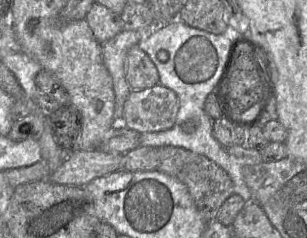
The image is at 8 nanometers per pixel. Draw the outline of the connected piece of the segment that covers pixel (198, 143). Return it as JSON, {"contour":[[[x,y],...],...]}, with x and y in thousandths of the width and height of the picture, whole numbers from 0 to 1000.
{"contour":[[[580,80],[580,84],[564,84],[557,92],[537,97],[537,101],[505,105],[492,147],[485,147],[482,155],[463,160],[450,176],[446,193],[456,206],[463,206],[505,269],[505,277],[515,294],[515,307],[518,307],[518,353],[564,378],[583,416],[583,466],[580,466],[573,513],[570,513],[567,529],[557,542],[541,546],[541,550],[463,559],[456,571],[456,613],[482,613],[482,618],[502,618],[502,622],[521,622],[521,618],[537,618],[537,613],[590,618],[590,622],[619,630],[625,639],[635,639],[642,647],[671,655],[674,664],[681,664],[684,672],[700,681],[707,693],[713,693],[720,706],[726,706],[743,727],[743,735],[749,739],[749,748],[759,765],[762,811],[782,819],[795,836],[798,849],[814,849],[814,845],[821,845],[821,819],[818,819],[818,807],[814,807],[808,782],[801,777],[801,765],[792,744],[788,714],[792,714],[795,697],[762,655],[756,655],[743,643],[739,622],[726,618],[700,584],[700,576],[694,567],[697,508],[668,471],[668,420],[684,391],[700,387],[704,366],[707,366],[710,349],[717,345],[717,336],[736,294],[736,282],[746,265],[752,227],[759,218],[762,193],[769,181],[769,164],[772,164],[772,155],[762,151],[749,134],[730,139],[730,143],[694,143],[694,139],[684,139],[674,130],[661,130],[661,126],[622,113]]]}

